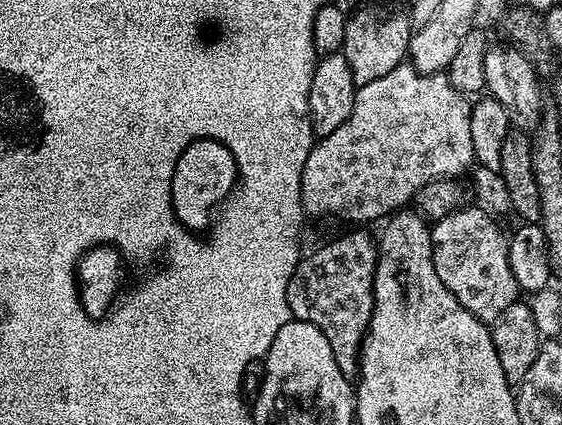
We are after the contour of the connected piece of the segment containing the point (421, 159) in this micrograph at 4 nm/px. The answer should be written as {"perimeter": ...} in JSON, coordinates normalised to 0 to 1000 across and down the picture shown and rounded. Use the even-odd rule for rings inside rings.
{"perimeter":[[[719,146],[703,155],[692,174],[681,181],[667,181],[651,186],[648,195],[637,205],[632,221],[632,249],[625,259],[625,268],[617,278],[617,287],[610,287],[610,296],[603,296],[603,306],[596,306],[589,315],[569,322],[559,336],[557,348],[546,362],[546,391],[539,391],[539,428],[536,431],[536,485],[544,501],[550,499],[557,508],[601,508],[607,518],[671,518],[690,511],[694,504],[719,492],[721,480],[737,468],[742,449],[760,428],[769,424],[783,424],[786,419],[820,419],[835,393],[843,393],[842,346],[838,344],[838,259],[842,245],[836,228],[826,216],[810,212],[810,202],[802,202],[797,176],[790,167],[774,172],[756,172],[737,160],[733,148]]]}

